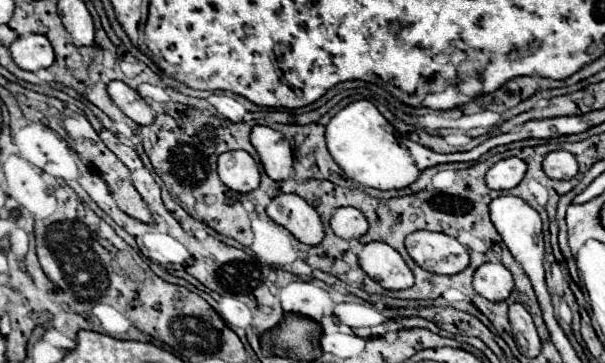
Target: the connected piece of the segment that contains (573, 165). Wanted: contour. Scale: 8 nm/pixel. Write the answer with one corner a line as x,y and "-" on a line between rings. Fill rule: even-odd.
553,151
545,157
543,171
549,179
573,179
577,175
577,161
569,151

